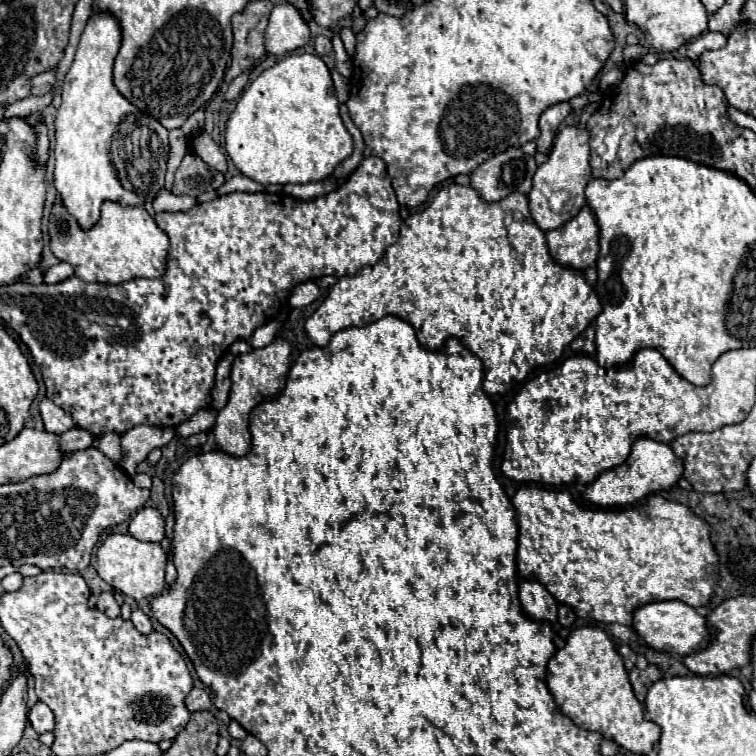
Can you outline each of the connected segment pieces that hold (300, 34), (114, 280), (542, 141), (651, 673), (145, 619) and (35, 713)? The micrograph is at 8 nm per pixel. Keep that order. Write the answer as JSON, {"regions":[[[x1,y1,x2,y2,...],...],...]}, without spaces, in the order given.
{"regions":[[[283,2,273,8,265,30,267,54,285,54,299,50,309,42,309,38,309,26,293,4]],[[57,196,47,228,51,252,59,260,71,264,75,268,75,276,85,282,121,284,133,278,159,278,165,270,169,238,163,230,159,230,153,216,141,206,121,206,119,202,105,200,99,222,93,228,83,230]],[[559,102,551,108,547,108,541,118,539,118,539,130,541,130,541,136,537,140,537,150,539,152,549,152,551,146,553,146,553,138,557,134,557,128,559,124,569,116,571,112,571,104,569,102]],[[649,666,647,670,637,670,637,668,633,668,631,672,629,672,629,678,631,678,631,686,633,686,633,692,635,692,635,696,637,696,637,700,639,702,645,702,645,694,647,694,647,690,649,690,649,686,653,684,653,682,657,682,657,680,661,680,661,672,659,672,659,668,657,666]],[[139,608,133,610,131,622,135,624,135,628,137,628,141,634,149,634,149,632,153,630,153,626,151,626,151,622,149,622,149,616,147,616,143,610,139,610]],[[41,700,31,708,31,712,29,712,29,722,31,722,31,726,33,726,39,734,43,734,43,732,47,732,47,730,53,730,53,724,55,724,51,708,49,708,45,702,41,702]]]}

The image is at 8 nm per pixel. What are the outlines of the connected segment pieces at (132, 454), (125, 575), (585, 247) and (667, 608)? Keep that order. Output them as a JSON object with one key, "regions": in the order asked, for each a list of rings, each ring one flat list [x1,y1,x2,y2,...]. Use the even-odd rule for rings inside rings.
{"regions":[[[139,424,131,430,127,430,121,436,121,448,123,448,123,458,119,462,121,470,125,470,129,476,133,476,135,466,141,460,145,460,151,450,165,446,173,436,175,436,175,428,171,428,171,426]],[[111,534,97,550,95,570,117,592,123,592,125,596,131,596,135,600,143,600,153,598,167,588,165,566,167,566,167,554,161,548,161,544,139,542,129,534]],[[589,206,557,230,547,232,547,244,555,260,563,266,585,270,595,266,599,256,599,226]],[[665,600,665,602,651,602,633,612,633,626,637,636,653,650,667,652,667,654,691,654,701,650,707,644,709,632,705,626,705,618,699,616,691,606,679,600]]]}

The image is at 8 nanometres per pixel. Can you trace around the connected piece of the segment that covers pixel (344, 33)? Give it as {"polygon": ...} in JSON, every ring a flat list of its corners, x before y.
{"polygon":[[341,28,341,40,345,44,345,50,349,56,355,54,355,34,351,28]]}

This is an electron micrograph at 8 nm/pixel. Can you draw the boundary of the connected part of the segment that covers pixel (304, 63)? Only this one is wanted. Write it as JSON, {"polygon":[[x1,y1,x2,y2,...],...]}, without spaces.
{"polygon":[[297,52,279,60,275,66,263,70,239,96,235,110,229,114,225,126,225,150,235,168,259,182,269,184,307,184,325,180,333,170,351,156,353,138,339,118,339,102,335,96,331,74,317,54]]}

